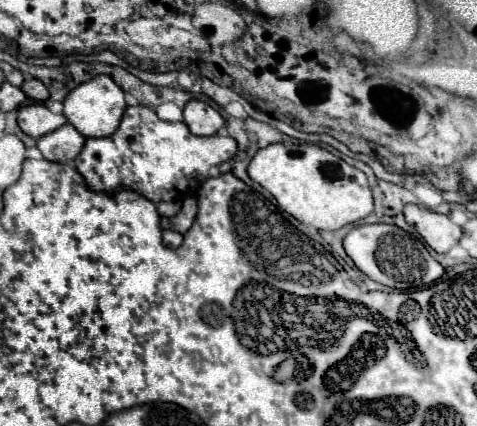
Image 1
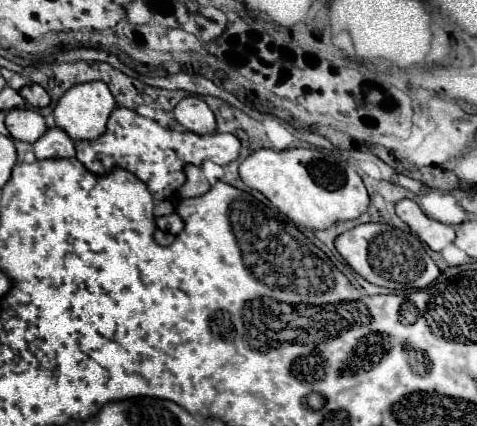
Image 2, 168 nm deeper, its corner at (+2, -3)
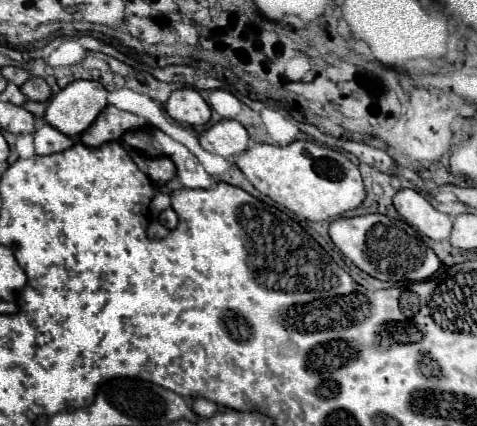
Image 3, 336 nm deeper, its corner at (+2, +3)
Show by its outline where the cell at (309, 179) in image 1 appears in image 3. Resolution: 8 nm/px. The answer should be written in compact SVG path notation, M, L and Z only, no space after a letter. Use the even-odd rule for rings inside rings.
M298 140L288 146L250 144L236 156L236 166L262 194L312 222L342 216L344 212L358 208L366 198L360 172L346 156L308 140Z

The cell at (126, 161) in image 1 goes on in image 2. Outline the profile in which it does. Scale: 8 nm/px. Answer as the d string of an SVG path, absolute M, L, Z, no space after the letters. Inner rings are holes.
M116 108L110 118L108 118L108 124L106 124L106 132L94 140L80 140L76 142L76 158L94 174L108 174L112 168L120 166L120 168L126 168L130 170L134 176L138 176L150 190L150 194L154 196L154 200L170 200L178 188L182 186L182 182L186 182L186 176L184 176L184 166L186 164L196 164L200 166L202 160L212 160L220 166L224 164L230 164L232 160L236 160L240 154L240 140L234 136L234 134L220 134L220 132L214 132L214 134L204 134L204 136L198 136L194 132L176 132L176 130L170 130L170 128L164 128L160 126L156 120L148 120L140 114L136 114L134 110L128 110L128 108Z

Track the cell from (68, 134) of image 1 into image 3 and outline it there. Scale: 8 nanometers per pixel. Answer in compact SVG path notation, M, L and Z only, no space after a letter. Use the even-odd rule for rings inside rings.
M44 124L42 128L38 128L34 132L34 148L36 148L36 154L56 154L56 152L68 150L72 146L74 146L72 138L66 136L66 134L62 134L62 132L58 132L50 124Z

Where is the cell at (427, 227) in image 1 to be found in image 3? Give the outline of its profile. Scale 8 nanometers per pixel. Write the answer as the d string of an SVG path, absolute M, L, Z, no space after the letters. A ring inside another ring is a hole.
M398 190L394 196L394 208L408 224L424 232L428 238L432 240L450 238L452 218L432 208L430 202L416 190Z

